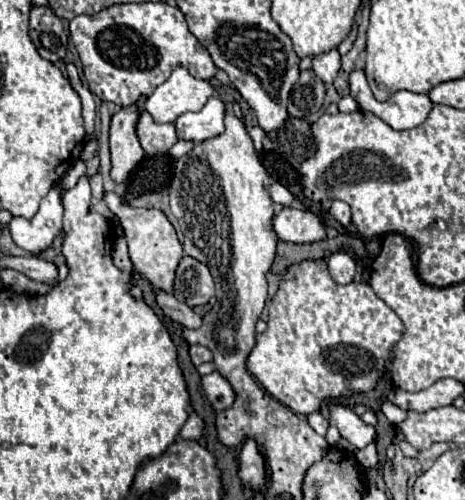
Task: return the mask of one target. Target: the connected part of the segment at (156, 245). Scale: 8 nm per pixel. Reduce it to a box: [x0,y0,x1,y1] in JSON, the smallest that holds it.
[104,191,184,293]

